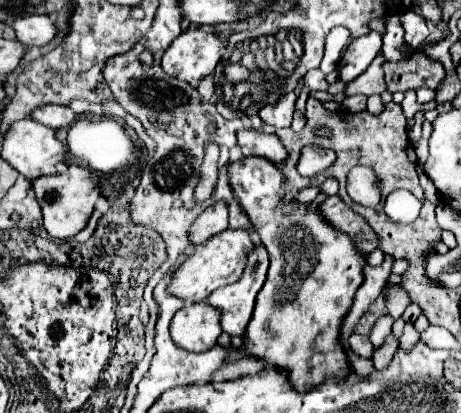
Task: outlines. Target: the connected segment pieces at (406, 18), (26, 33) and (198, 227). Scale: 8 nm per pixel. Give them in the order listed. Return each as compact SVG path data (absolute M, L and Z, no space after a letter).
M407 10L403 14L399 14L399 22L405 30L405 44L409 44L413 50L419 50L425 44L425 38L429 36L429 30L425 26L425 18L415 14L413 10Z
M49 16L17 18L11 28L23 46L45 46L55 38L55 24Z
M217 202L213 206L209 206L205 212L201 212L197 216L197 220L191 224L189 230L189 242L191 244L203 244L205 240L209 240L211 236L227 230L227 204L225 202Z

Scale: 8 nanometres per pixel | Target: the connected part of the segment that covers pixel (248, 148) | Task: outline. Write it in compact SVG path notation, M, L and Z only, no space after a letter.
M239 130L237 142L245 156L263 156L275 164L281 164L287 158L285 148L275 134L265 134L259 130Z

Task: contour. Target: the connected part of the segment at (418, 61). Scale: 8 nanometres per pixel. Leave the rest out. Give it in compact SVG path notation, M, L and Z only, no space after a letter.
M425 54L413 56L411 60L386 61L383 70L387 91L391 94L407 92L423 86L435 90L445 76L443 64Z

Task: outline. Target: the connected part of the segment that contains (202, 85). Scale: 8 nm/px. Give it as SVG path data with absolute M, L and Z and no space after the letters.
M207 76L207 80L201 80L201 82L199 82L199 86L197 86L197 90L199 90L199 96L201 96L201 100L203 100L203 102L205 102L205 100L209 100L209 98L213 96L213 92L215 92L213 76Z

